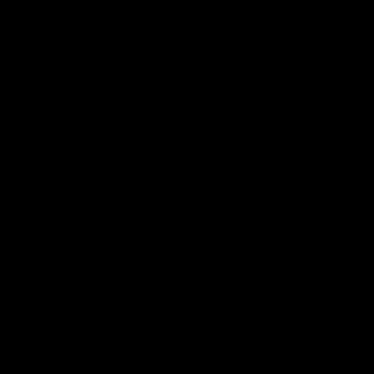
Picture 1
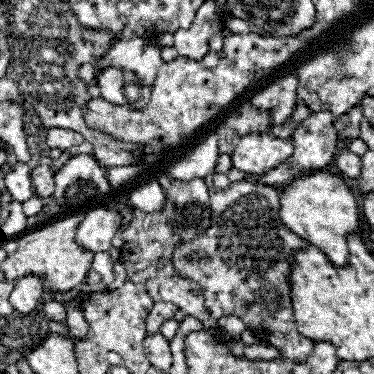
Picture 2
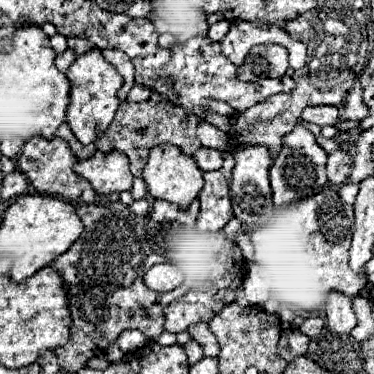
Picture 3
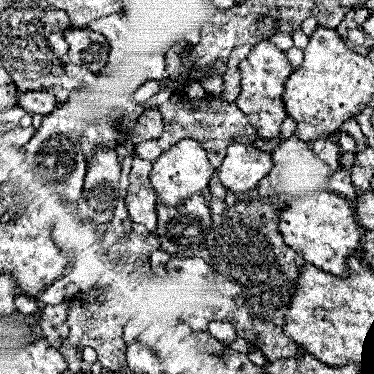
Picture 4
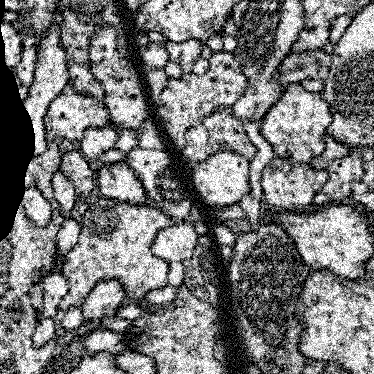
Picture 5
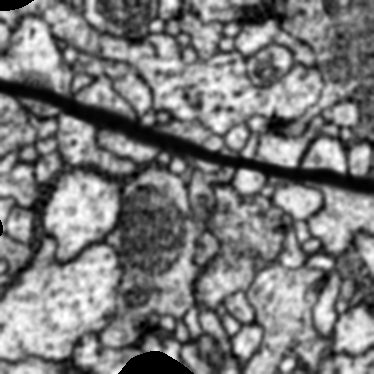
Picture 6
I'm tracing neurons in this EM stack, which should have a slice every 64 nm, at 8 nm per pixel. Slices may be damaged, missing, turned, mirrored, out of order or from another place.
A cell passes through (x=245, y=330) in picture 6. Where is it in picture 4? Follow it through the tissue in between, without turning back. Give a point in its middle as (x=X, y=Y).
(x=141, y=363)

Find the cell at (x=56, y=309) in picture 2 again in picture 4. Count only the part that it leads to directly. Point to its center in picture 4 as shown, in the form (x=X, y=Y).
(x=24, y=304)

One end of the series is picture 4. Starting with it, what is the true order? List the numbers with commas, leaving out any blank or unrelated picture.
4, 3, 2, 6, 5

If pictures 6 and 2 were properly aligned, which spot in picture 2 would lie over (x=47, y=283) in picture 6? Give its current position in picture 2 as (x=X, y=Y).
(x=357, y=281)

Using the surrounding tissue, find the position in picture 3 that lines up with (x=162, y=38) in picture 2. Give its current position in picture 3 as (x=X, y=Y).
(x=222, y=18)

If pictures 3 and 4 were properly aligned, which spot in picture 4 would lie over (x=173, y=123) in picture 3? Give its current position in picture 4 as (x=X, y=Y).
(x=182, y=116)

